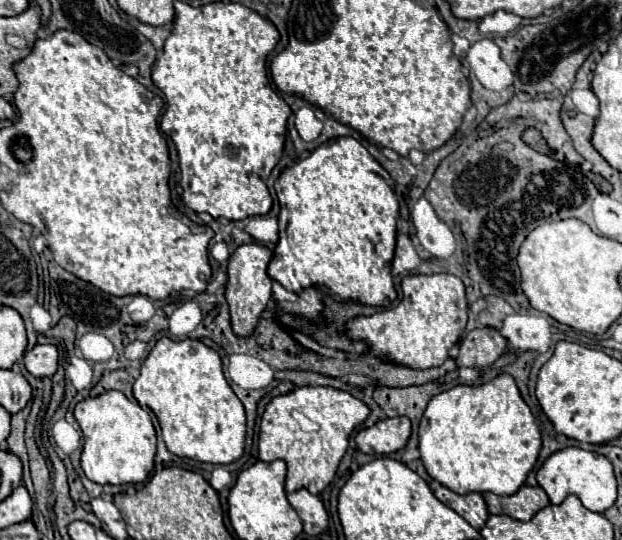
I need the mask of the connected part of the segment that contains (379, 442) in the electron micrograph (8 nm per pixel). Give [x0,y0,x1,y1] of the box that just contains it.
[355,416,411,456]

